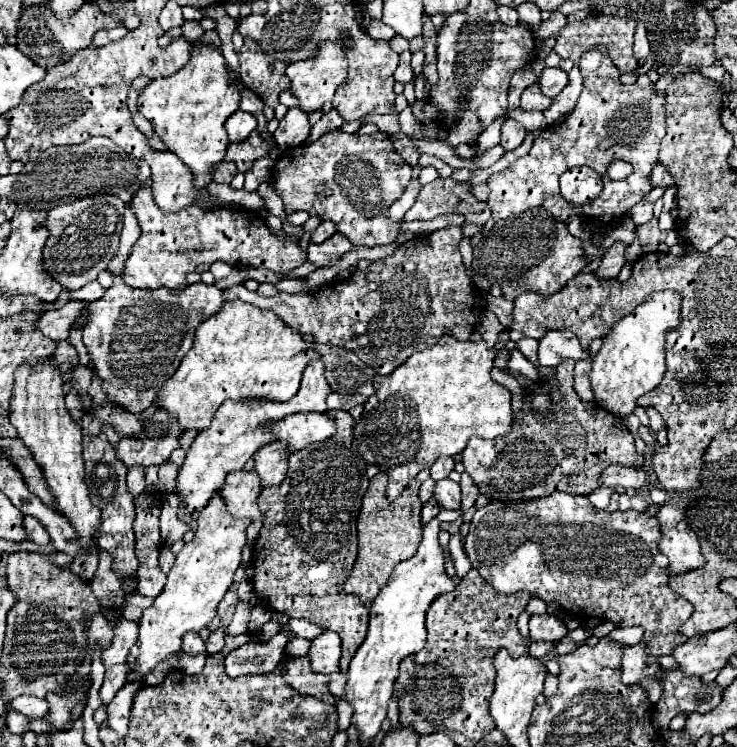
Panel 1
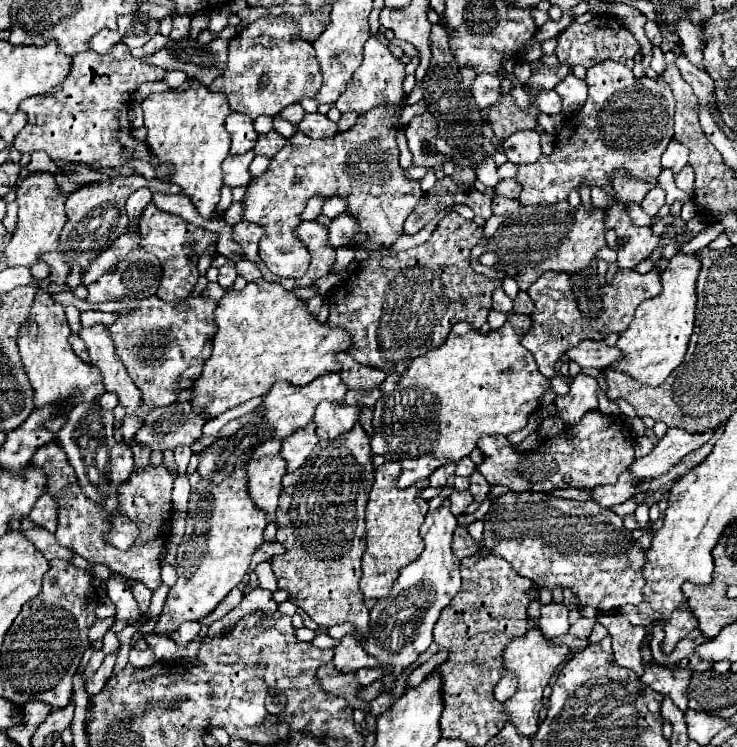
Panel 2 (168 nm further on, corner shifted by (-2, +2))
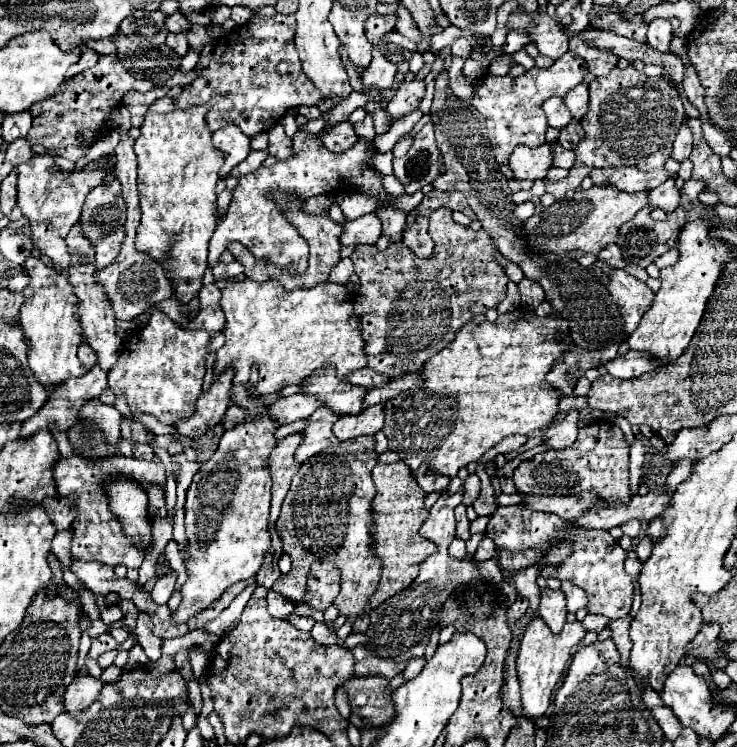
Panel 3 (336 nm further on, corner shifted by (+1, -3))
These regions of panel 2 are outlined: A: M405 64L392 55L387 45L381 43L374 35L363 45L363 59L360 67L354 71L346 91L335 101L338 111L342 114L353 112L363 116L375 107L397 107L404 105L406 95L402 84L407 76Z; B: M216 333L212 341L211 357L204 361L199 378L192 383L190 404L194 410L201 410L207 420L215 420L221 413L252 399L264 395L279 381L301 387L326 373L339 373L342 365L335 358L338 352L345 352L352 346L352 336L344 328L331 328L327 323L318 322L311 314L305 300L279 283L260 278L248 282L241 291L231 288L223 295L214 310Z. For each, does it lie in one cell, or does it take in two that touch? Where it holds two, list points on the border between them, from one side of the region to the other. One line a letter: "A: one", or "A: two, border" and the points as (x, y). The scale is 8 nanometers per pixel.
A: one
B: one

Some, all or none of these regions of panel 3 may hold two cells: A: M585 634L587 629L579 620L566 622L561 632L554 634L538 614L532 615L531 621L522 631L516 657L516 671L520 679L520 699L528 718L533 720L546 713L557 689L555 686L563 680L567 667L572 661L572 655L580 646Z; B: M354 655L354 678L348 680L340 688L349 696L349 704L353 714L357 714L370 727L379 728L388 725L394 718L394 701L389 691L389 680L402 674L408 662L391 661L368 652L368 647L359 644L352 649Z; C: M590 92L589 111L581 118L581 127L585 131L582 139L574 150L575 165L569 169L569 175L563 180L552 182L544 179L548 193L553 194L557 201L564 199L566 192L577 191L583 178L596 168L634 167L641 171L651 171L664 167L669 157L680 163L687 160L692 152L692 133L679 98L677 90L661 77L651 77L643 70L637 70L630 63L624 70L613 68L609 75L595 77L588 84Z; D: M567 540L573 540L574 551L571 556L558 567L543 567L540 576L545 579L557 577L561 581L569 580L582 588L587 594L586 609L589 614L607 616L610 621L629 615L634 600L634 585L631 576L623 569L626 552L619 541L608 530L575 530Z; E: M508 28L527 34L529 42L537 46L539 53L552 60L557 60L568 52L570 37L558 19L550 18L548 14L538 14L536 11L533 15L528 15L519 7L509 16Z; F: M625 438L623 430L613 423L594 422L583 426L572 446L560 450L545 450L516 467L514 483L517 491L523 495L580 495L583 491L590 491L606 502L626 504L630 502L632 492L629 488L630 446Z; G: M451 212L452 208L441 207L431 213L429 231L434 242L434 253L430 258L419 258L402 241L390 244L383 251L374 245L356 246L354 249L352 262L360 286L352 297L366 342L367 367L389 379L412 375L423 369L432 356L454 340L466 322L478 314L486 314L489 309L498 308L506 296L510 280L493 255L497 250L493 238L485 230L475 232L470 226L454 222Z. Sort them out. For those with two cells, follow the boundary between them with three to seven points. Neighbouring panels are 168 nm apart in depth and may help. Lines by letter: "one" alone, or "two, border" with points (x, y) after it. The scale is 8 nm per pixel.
A: one
B: two, border (354, 677), (385, 675), (389, 679)
C: two, border (684, 121), (674, 138), (671, 156)
D: one
E: one
F: one
G: one

